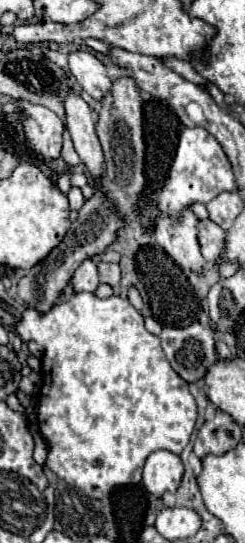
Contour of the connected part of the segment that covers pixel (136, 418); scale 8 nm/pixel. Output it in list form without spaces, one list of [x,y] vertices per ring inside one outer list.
[[[75,293],[71,299],[57,303],[47,315],[39,315],[37,311],[27,309],[23,313],[23,319],[17,323],[17,335],[25,337],[27,341],[33,339],[33,341],[37,341],[39,345],[45,347],[43,361],[41,361],[41,387],[39,387],[37,419],[39,419],[39,429],[41,429],[45,441],[47,441],[47,451],[49,451],[47,467],[59,479],[63,479],[69,487],[81,489],[91,499],[103,499],[103,497],[109,497],[115,487],[139,485],[141,483],[141,473],[143,473],[143,465],[147,461],[147,455],[151,455],[151,451],[167,449],[167,451],[171,451],[175,455],[181,455],[181,451],[189,443],[189,437],[191,437],[191,433],[195,429],[197,403],[195,403],[193,395],[189,393],[187,383],[183,383],[183,379],[179,379],[179,375],[175,375],[173,367],[167,363],[167,357],[163,355],[159,337],[151,335],[145,329],[143,317],[137,313],[137,309],[129,303],[127,297],[113,295],[113,297],[107,297],[107,299],[97,299],[93,293]]]

